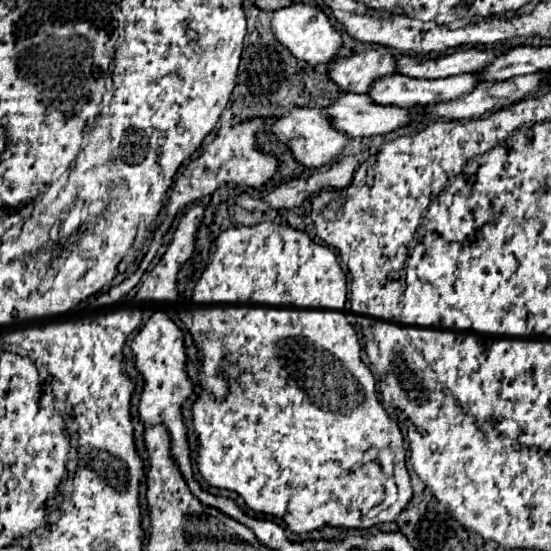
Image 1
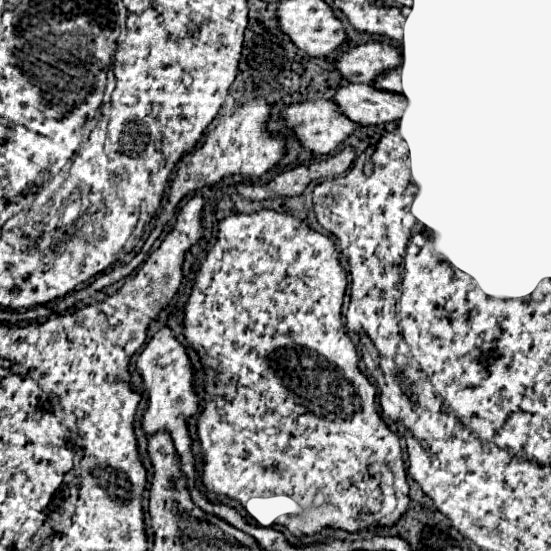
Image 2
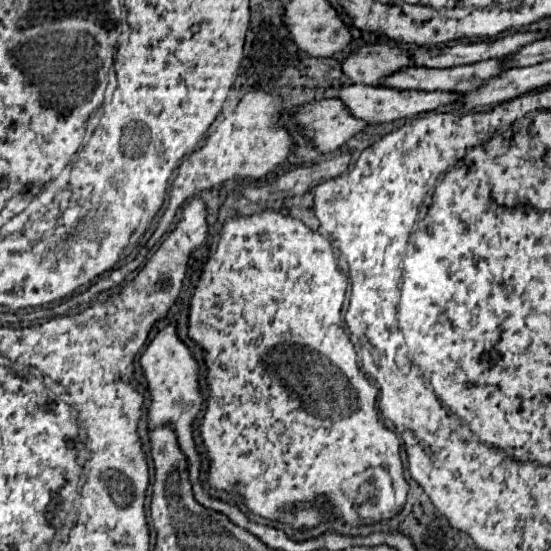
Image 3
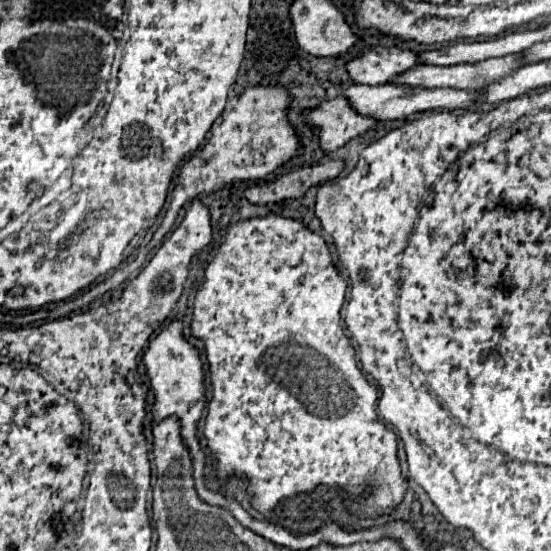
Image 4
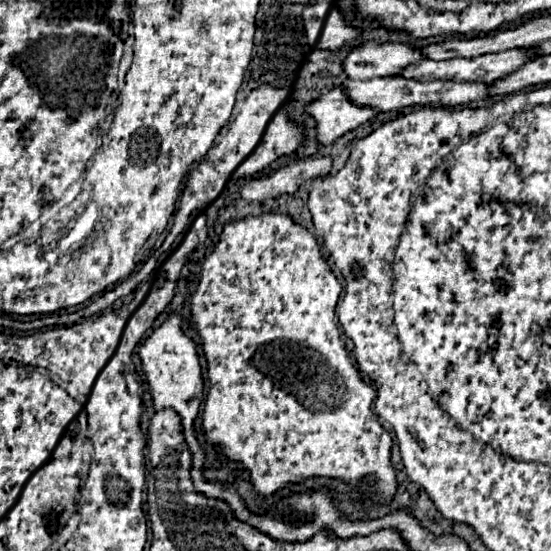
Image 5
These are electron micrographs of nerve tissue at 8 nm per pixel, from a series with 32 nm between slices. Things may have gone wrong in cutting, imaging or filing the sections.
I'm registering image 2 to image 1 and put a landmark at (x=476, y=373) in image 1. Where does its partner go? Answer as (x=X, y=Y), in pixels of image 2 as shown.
(x=476, y=388)

